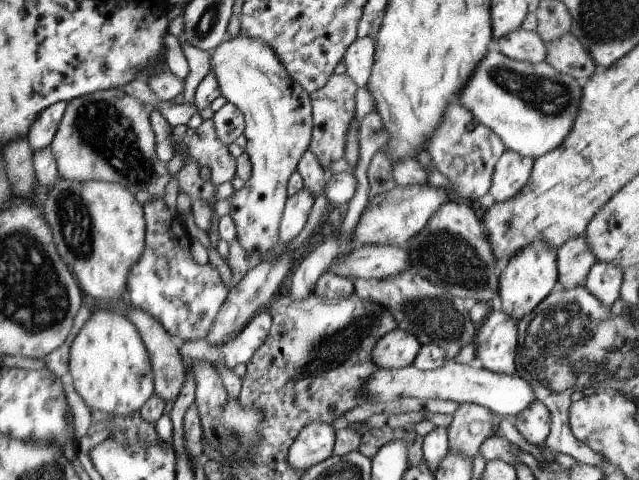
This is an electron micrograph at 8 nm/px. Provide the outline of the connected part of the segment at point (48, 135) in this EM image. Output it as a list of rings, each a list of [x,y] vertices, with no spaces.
[[[59,102],[46,107],[32,122],[26,138],[32,151],[48,148],[57,133],[67,109],[67,103]]]

